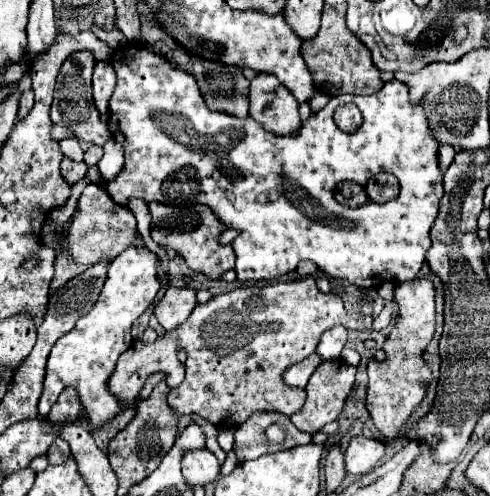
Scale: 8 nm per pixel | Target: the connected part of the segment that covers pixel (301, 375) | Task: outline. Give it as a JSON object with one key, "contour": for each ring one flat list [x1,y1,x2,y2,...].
{"contour":[[312,353,312,355,308,355,308,359,304,359,304,361,300,361,300,363,294,363,294,365,284,373,284,381,286,381,288,385,292,385,292,387,306,387,310,375,314,373,314,369,316,369,320,363,322,363,320,355]]}

